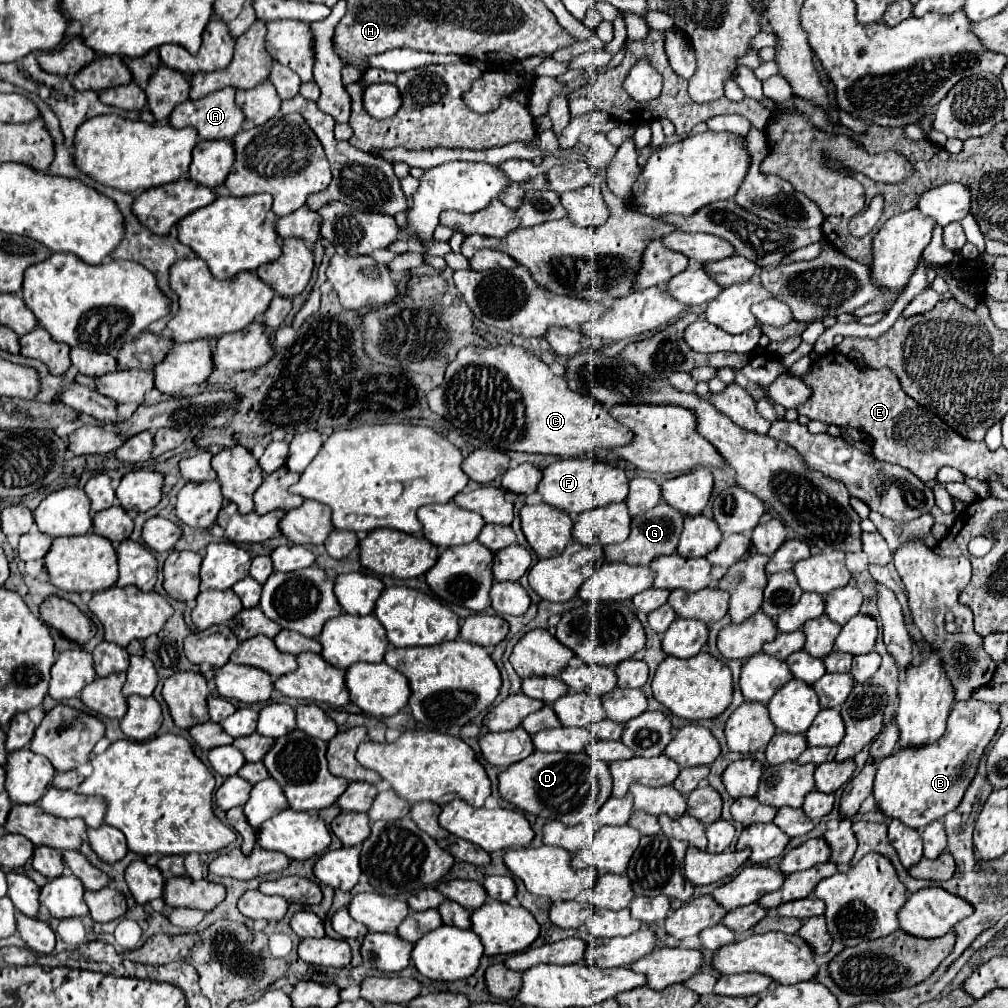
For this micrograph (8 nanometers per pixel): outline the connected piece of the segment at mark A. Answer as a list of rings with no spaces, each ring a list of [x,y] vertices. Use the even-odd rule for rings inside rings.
[[[222,88],[200,100],[186,100],[170,114],[170,124],[174,128],[192,126],[204,140],[234,138],[244,122],[244,112],[236,106],[234,94],[234,88]]]

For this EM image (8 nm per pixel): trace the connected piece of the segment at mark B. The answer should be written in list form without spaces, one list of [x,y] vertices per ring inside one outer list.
[[[974,698],[956,702],[950,710],[942,740],[926,744],[926,748],[898,748],[878,764],[874,780],[878,808],[888,818],[898,818],[916,830],[942,818],[946,812],[952,812],[962,802],[970,780],[974,780],[980,758],[994,738],[1000,720],[996,704],[986,704]]]

